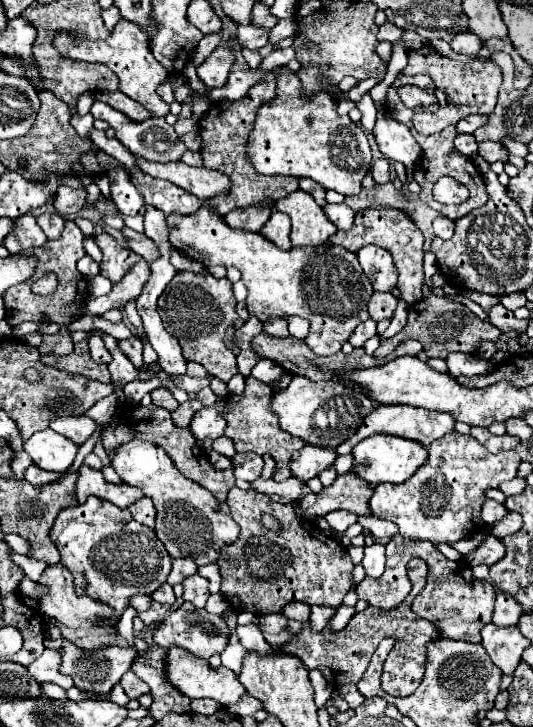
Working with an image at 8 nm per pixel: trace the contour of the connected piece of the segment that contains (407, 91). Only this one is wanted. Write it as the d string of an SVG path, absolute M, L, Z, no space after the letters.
M404 86L398 90L402 102L408 106L408 108L424 108L424 106L430 106L436 102L436 96L434 94L428 94L420 88L414 88L414 86Z

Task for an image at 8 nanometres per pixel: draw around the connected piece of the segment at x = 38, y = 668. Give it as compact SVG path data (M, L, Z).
M46 648L44 654L40 658L36 658L30 666L28 666L28 672L30 676L34 676L38 682L54 682L58 684L60 688L68 690L72 688L72 678L70 676L64 676L58 672L60 668L60 662L62 662L62 656L58 650L52 650L52 648Z

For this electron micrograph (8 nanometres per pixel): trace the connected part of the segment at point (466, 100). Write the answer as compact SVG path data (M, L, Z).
M424 46L420 50L408 52L408 66L402 70L402 74L414 76L414 74L422 74L422 70L432 70L432 80L436 82L438 90L442 90L446 94L448 102L446 102L446 106L440 106L440 110L436 110L436 112L416 112L412 116L412 124L416 128L416 132L436 134L442 128L446 128L448 124L460 122L468 114L490 114L494 110L496 94L502 84L502 74L492 60L488 60L488 62L474 60L470 64L462 64L462 62L456 62L456 60L450 60L450 58L438 54L432 46Z

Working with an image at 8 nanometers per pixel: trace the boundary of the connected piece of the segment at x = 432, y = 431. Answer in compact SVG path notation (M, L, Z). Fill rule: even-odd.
M376 406L374 412L370 412L370 416L366 416L366 420L360 424L356 434L336 448L336 456L350 454L350 448L354 444L374 434L390 434L390 436L402 436L406 440L418 440L418 444L428 448L434 440L442 438L452 430L454 430L454 418L446 412L430 412L424 408L410 408L410 406Z

